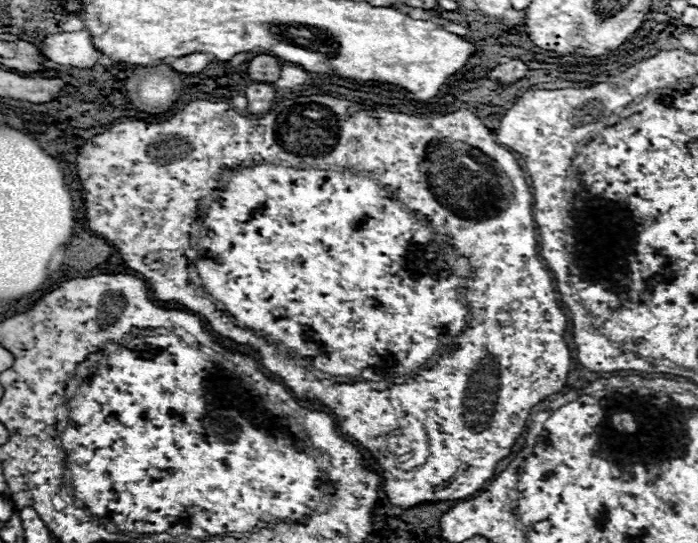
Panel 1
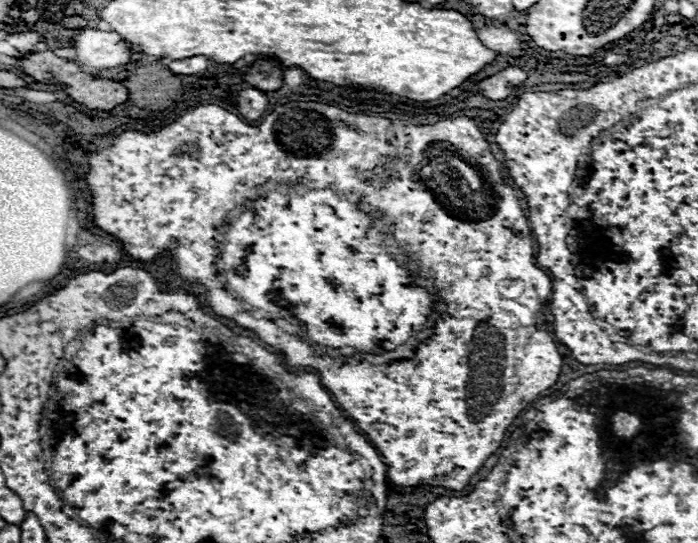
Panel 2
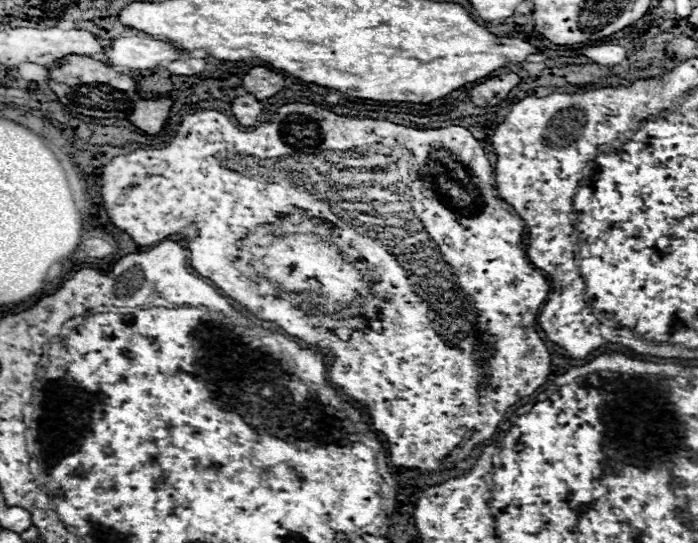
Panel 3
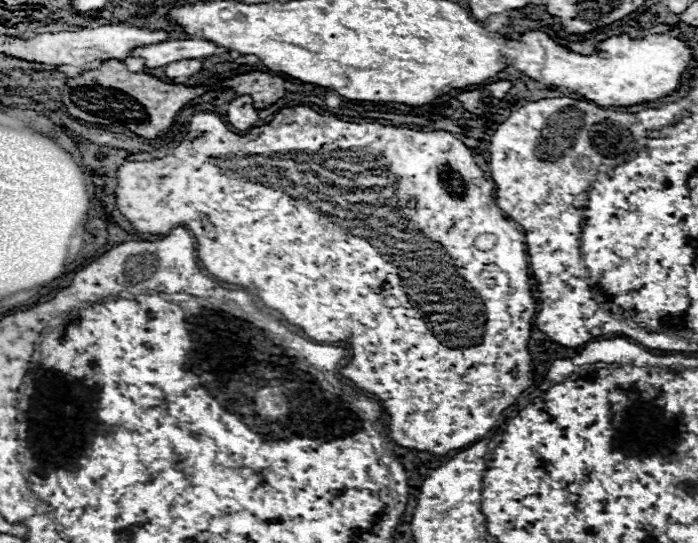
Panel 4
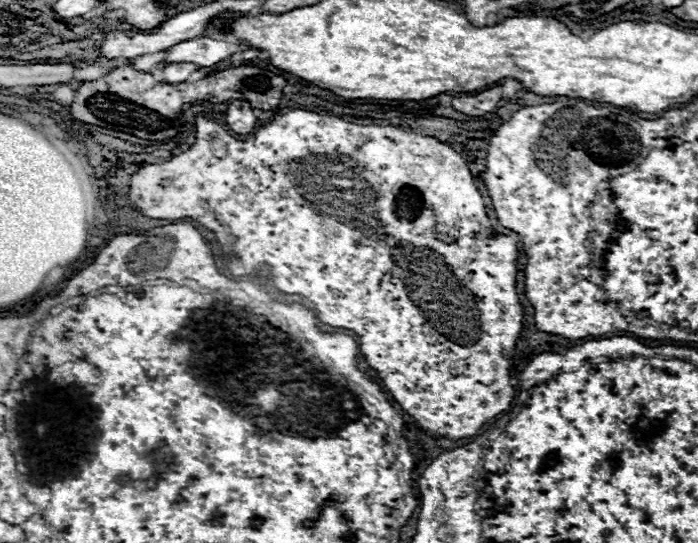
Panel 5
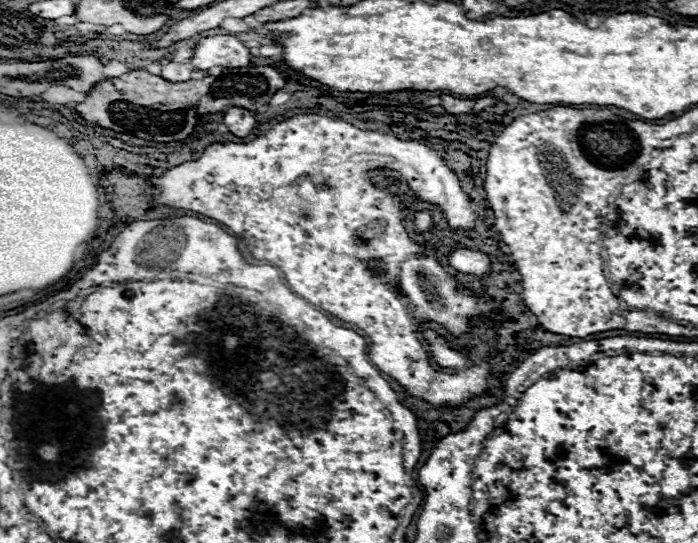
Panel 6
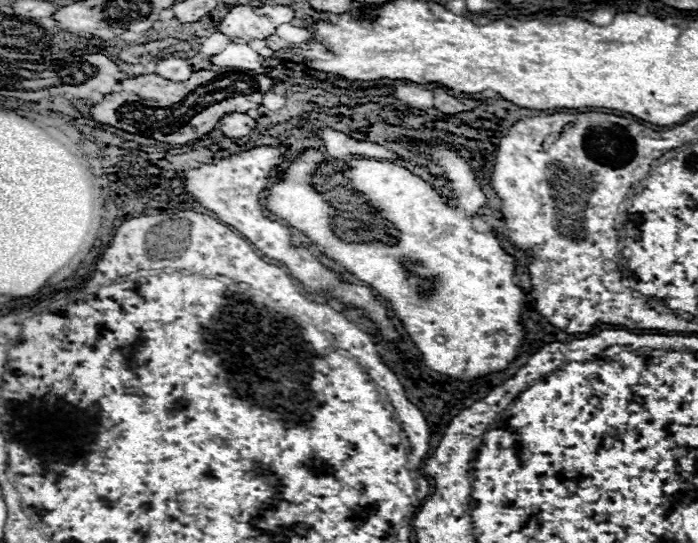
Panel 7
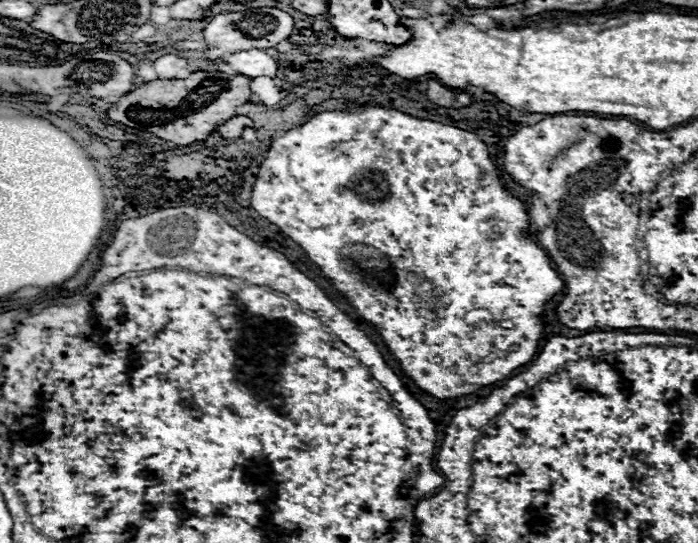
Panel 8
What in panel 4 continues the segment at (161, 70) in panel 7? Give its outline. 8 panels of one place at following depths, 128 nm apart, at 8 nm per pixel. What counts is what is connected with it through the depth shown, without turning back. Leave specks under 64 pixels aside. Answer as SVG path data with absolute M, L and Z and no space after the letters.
M180 60L164 66L164 74L166 78L188 78L194 76L200 68L202 68L200 60Z

